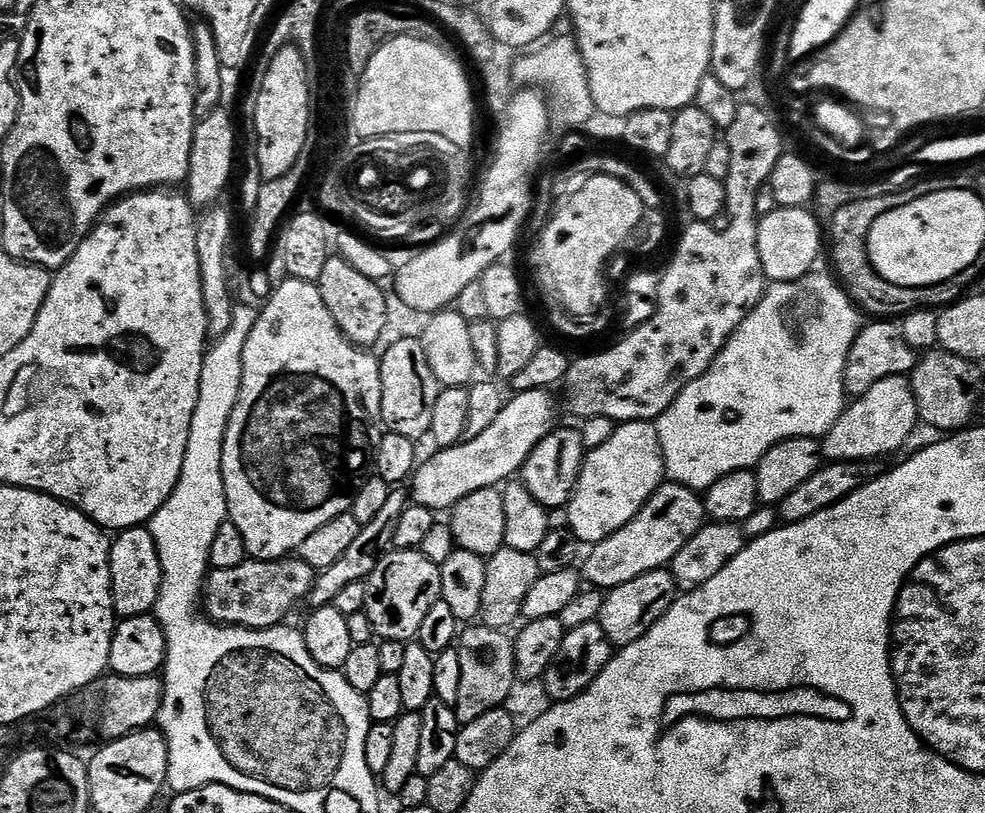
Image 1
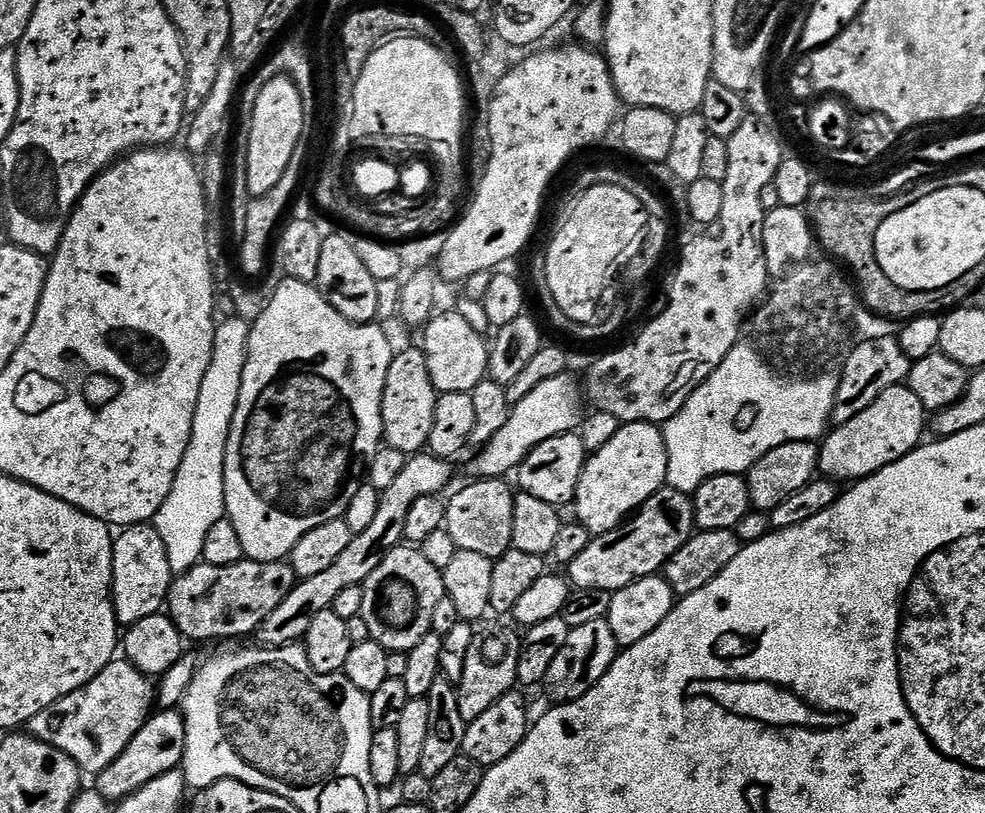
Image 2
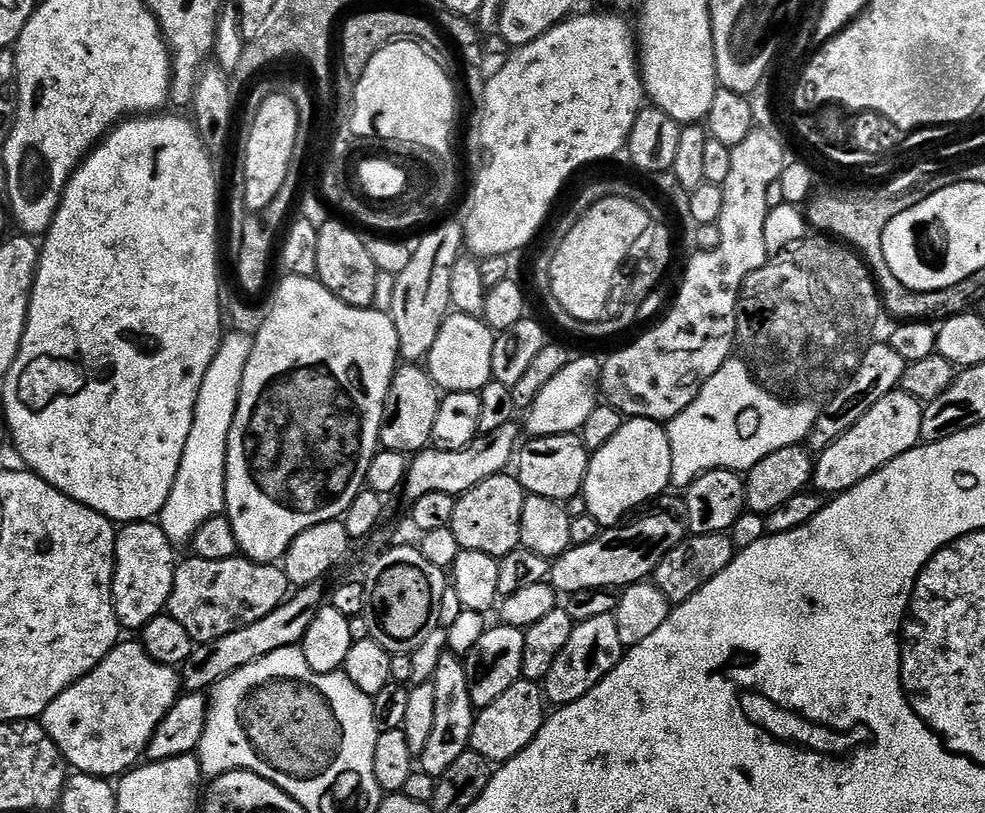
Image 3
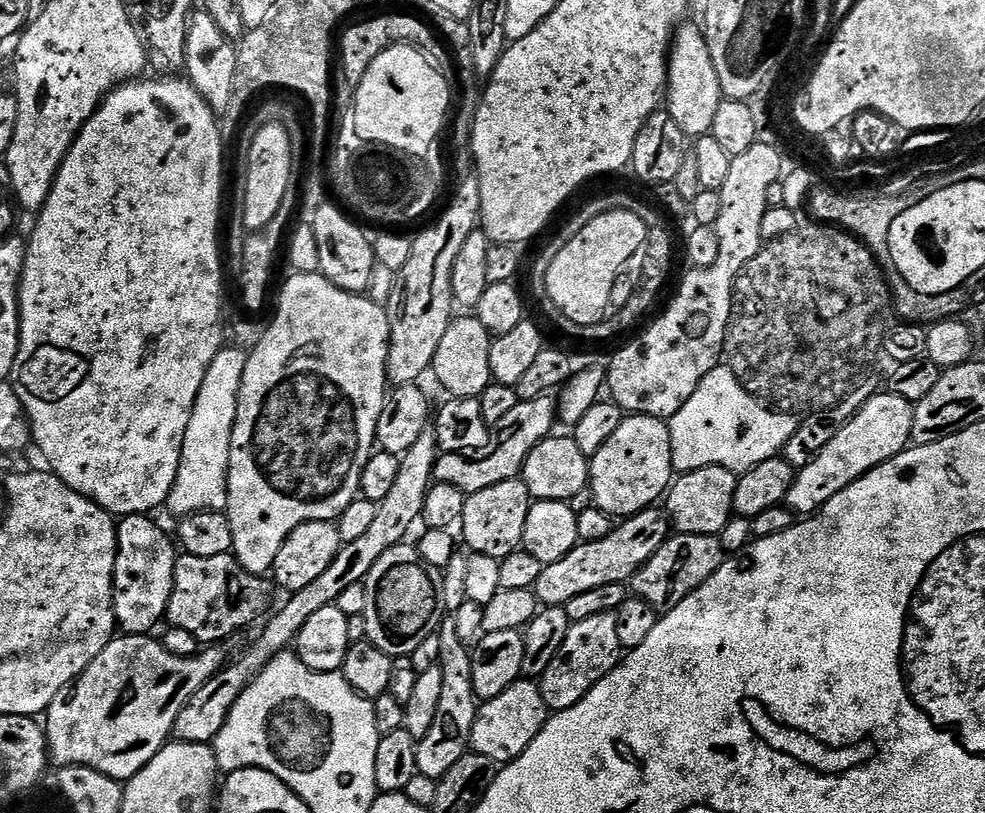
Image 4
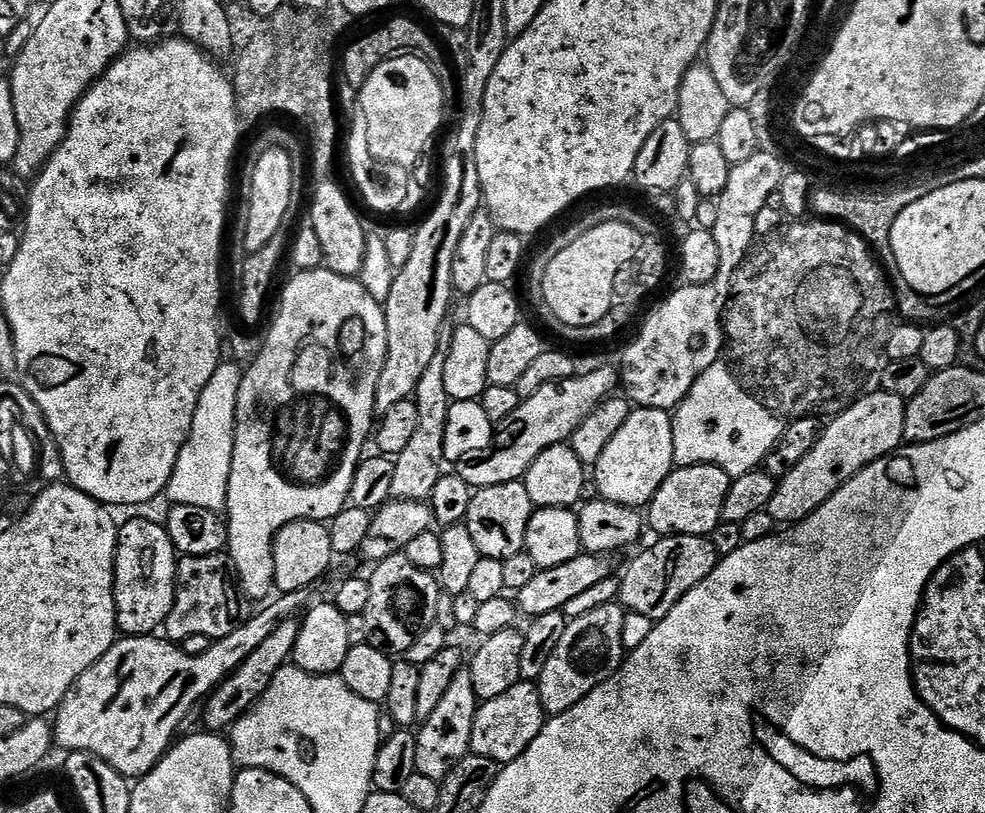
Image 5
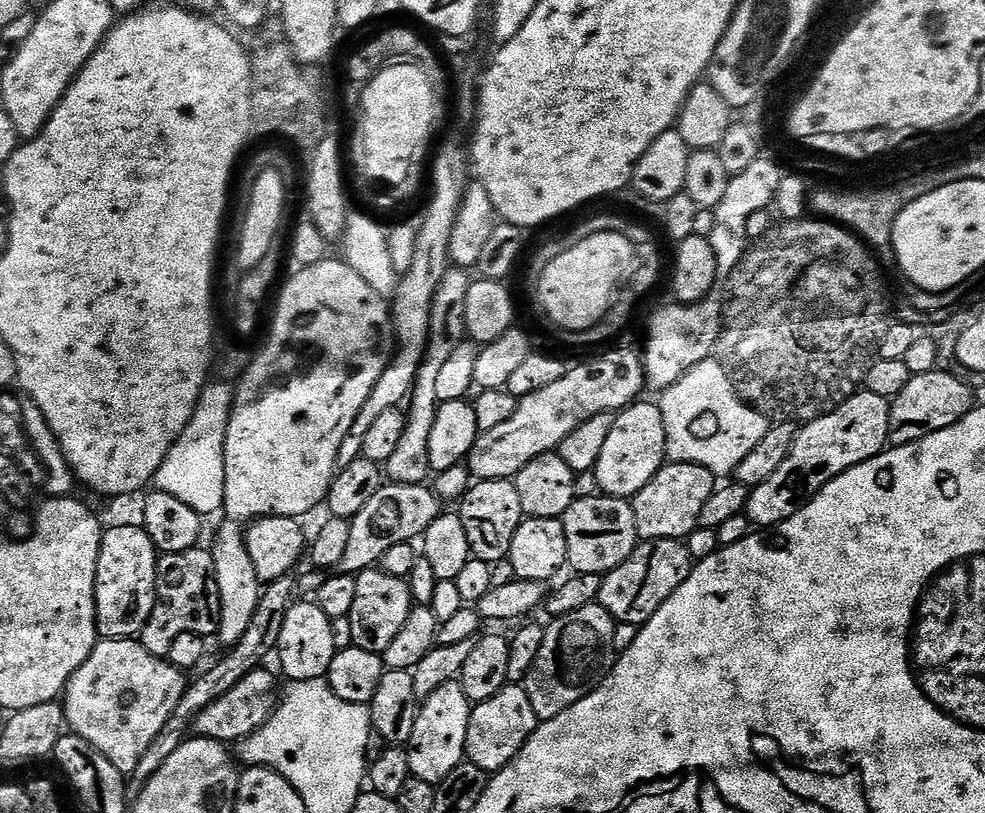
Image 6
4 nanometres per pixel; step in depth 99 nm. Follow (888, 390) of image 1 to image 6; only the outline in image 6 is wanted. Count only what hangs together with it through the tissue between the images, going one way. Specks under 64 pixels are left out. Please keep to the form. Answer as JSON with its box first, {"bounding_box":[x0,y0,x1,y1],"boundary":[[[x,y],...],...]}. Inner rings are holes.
{"bounding_box":[746,390,890,530],"boundary":[[[861,390],[830,414],[811,420],[797,431],[796,441],[782,466],[766,482],[748,493],[746,515],[760,530],[775,529],[802,510],[834,478],[874,458],[889,443],[890,404],[873,392]]]}

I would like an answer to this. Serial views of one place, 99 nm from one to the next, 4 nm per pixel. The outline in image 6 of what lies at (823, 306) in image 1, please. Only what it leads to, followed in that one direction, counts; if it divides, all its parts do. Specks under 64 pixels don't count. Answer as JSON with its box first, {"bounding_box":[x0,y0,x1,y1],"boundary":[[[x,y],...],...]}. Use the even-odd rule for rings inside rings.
{"bounding_box":[658,358,770,478],"boundary":[[[715,358],[698,362],[674,386],[663,389],[661,396],[658,403],[666,426],[667,459],[709,468],[717,478],[731,477],[738,462],[762,442],[770,427],[761,412],[740,401],[726,370]]]}

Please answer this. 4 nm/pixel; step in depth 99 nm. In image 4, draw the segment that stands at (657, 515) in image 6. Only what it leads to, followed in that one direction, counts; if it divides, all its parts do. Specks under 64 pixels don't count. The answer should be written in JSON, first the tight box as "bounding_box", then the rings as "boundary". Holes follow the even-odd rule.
{"bounding_box":[666,466,737,536],"boundary":[[[706,466],[677,475],[666,493],[666,511],[671,527],[677,533],[719,536],[734,517],[732,507],[737,479],[737,473],[722,466]]]}

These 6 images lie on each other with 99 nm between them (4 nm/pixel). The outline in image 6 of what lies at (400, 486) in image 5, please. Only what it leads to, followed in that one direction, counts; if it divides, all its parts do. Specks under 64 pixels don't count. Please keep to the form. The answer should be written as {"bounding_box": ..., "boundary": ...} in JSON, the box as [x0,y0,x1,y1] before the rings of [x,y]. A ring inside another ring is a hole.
{"bounding_box":[386,266,469,484],"boundary":[[[452,266],[438,286],[432,303],[432,331],[428,334],[428,350],[424,354],[424,361],[418,370],[416,385],[412,387],[410,403],[406,408],[408,426],[402,434],[402,442],[398,442],[398,450],[394,450],[392,457],[386,461],[386,476],[389,481],[397,484],[424,484],[427,476],[429,479],[430,432],[434,430],[436,412],[442,403],[438,396],[438,374],[442,371],[442,366],[446,366],[446,358],[450,358],[450,354],[454,354],[456,347],[465,339],[466,290],[469,283],[469,273]]]}

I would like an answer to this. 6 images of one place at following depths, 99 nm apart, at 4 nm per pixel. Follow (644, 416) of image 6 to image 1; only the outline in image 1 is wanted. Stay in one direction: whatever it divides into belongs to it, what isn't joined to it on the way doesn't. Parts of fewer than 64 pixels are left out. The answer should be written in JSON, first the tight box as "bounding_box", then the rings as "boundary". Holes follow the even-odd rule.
{"bounding_box":[566,420,665,546],"boundary":[[[635,420],[629,424],[620,424],[610,442],[602,442],[602,446],[591,449],[585,455],[584,467],[580,469],[580,481],[576,484],[572,499],[566,505],[568,528],[577,536],[581,545],[591,546],[602,542],[637,516],[644,503],[656,493],[657,488],[665,483],[665,480],[664,455],[655,423]]]}

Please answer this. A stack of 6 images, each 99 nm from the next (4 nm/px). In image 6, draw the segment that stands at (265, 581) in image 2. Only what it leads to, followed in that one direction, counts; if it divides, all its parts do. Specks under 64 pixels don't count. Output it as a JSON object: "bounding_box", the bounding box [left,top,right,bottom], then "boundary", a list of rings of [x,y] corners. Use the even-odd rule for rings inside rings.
{"bounding_box":[139,546,222,657],"boundary":[[[204,546],[185,552],[170,552],[159,557],[156,565],[156,604],[146,626],[139,634],[139,641],[150,654],[167,657],[174,638],[181,634],[198,634],[205,638],[219,633],[222,618],[222,594],[218,590],[216,559]]]}

